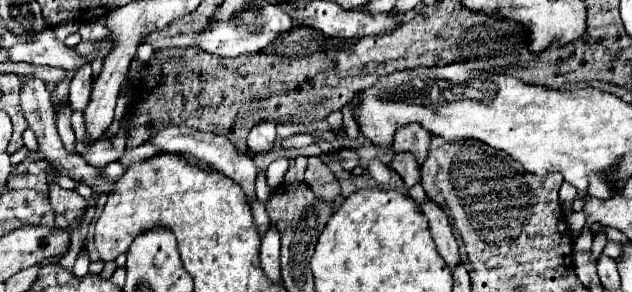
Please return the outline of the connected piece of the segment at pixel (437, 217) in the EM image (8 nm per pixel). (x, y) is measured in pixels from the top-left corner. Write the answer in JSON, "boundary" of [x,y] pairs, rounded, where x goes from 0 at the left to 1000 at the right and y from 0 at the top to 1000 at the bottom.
{"boundary":[[[672,682],[669,695],[663,695],[663,716],[679,750],[679,791],[685,805],[695,873],[717,921],[720,908],[729,901],[729,880],[726,880],[726,846],[723,846],[723,825],[720,825],[720,805],[704,723],[682,682]]]}

